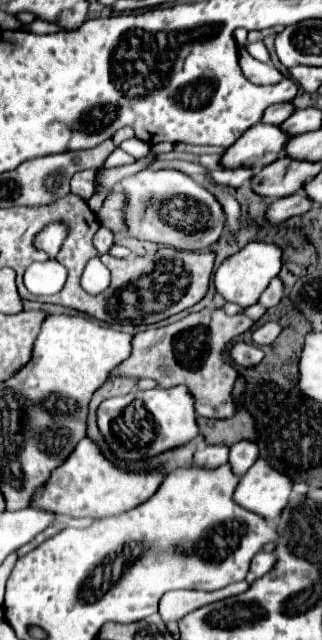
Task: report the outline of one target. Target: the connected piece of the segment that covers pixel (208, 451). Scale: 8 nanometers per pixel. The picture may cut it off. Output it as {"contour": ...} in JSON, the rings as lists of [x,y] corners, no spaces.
{"contour":[[[206,445],[194,453],[194,465],[216,469],[228,461],[228,447],[224,445]]]}

